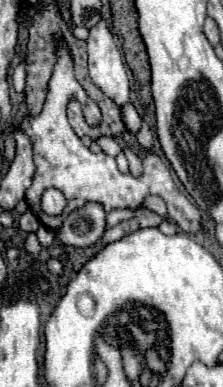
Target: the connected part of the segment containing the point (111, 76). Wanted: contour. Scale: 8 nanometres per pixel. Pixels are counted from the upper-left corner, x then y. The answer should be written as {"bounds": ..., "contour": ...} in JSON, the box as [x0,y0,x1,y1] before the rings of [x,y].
{"bounds":[88,20,128,106],"contour":[[[100,20],[90,30],[88,68],[92,82],[106,96],[110,96],[118,106],[128,102],[128,76],[122,62],[122,50],[116,46],[106,20]]]}

